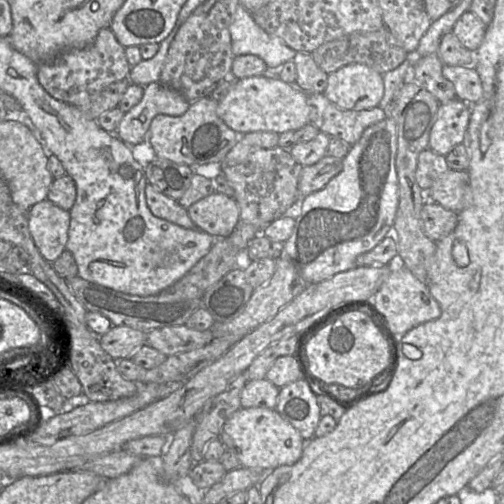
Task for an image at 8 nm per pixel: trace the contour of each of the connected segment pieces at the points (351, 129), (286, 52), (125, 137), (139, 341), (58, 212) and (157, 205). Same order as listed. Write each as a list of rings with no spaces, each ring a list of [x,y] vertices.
[[[323,93],[307,94],[311,106],[310,123],[330,137],[337,137],[354,145],[364,130],[387,117],[386,109],[379,106],[369,110],[342,110],[330,102]]]
[[[240,3],[229,30],[233,54],[235,56],[257,55],[264,60],[269,72],[276,71],[287,61],[293,60],[297,53],[278,37],[263,30],[254,21],[252,13]]]
[[[160,81],[144,86],[141,100],[124,114],[113,135],[128,145],[137,145],[147,140],[147,131],[152,119],[159,114],[181,116],[191,101],[180,92]]]
[[[113,326],[107,333],[99,337],[101,348],[115,361],[130,359],[133,353],[146,344],[146,333],[128,326]]]
[[[45,199],[28,211],[28,228],[42,257],[53,263],[66,249],[70,213]]]
[[[149,182],[145,188],[146,202],[152,214],[186,229],[194,229],[195,224],[188,215],[187,209],[176,200],[158,191]]]

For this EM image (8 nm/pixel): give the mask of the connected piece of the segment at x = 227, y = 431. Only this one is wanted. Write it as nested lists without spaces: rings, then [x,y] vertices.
[[[252,407],[240,408],[234,412],[222,427],[219,435],[226,448],[232,452],[241,467],[274,470],[280,466],[292,465],[302,456],[304,439],[276,409]]]

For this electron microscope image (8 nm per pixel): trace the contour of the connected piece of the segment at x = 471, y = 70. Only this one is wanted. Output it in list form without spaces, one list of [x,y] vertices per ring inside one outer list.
[[[443,66],[442,73],[455,87],[456,97],[470,105],[483,97],[480,76],[473,66]]]

